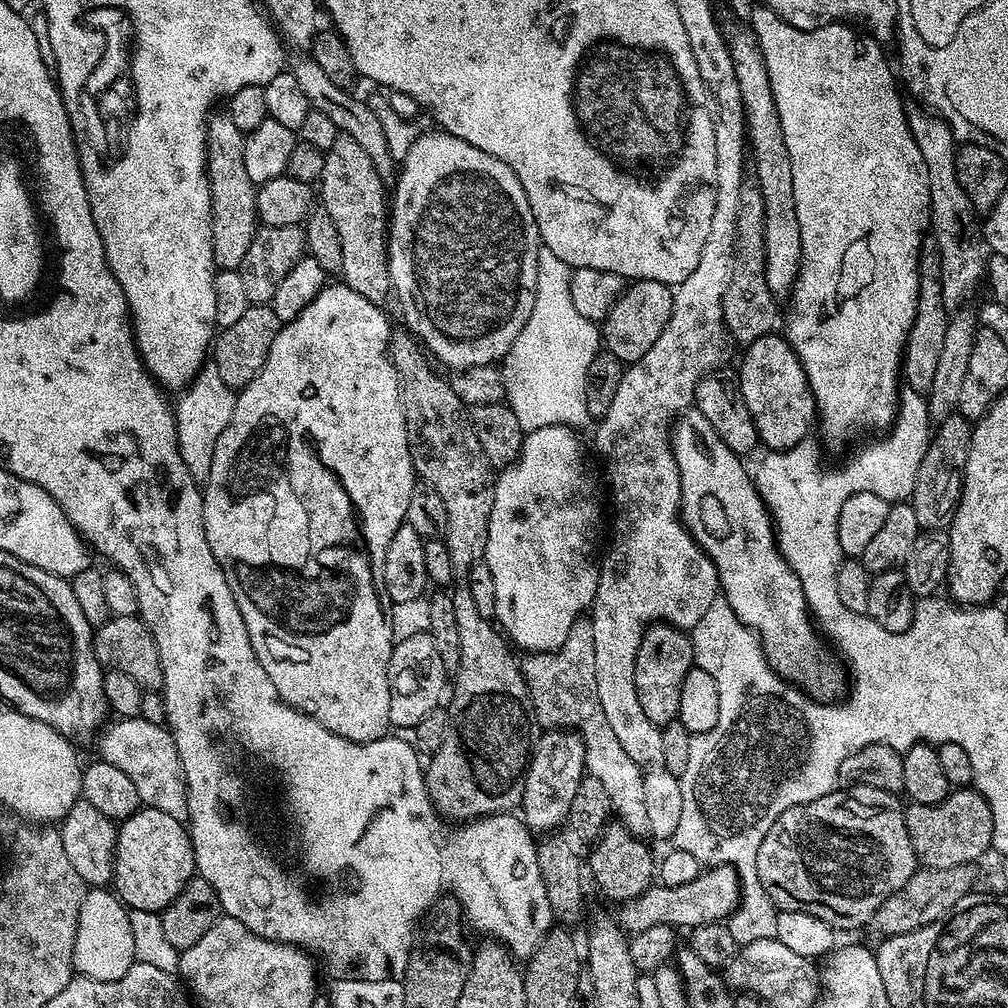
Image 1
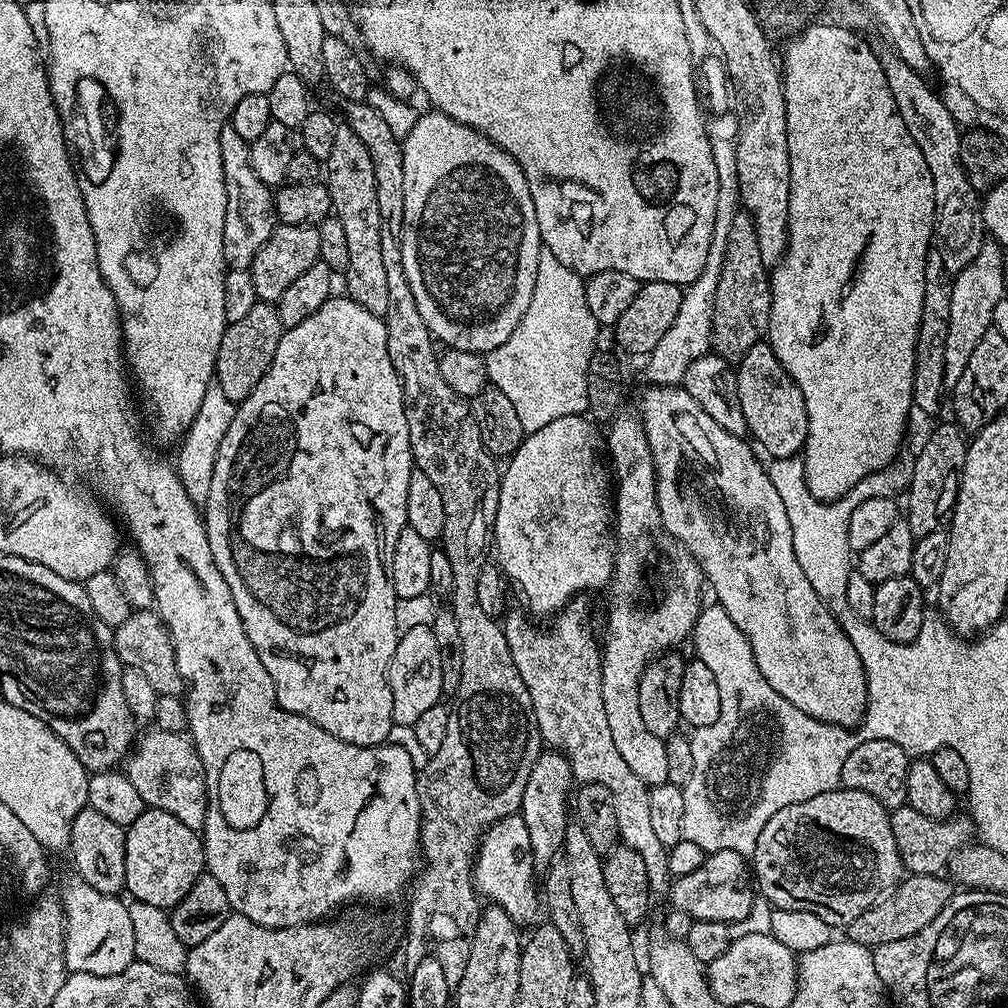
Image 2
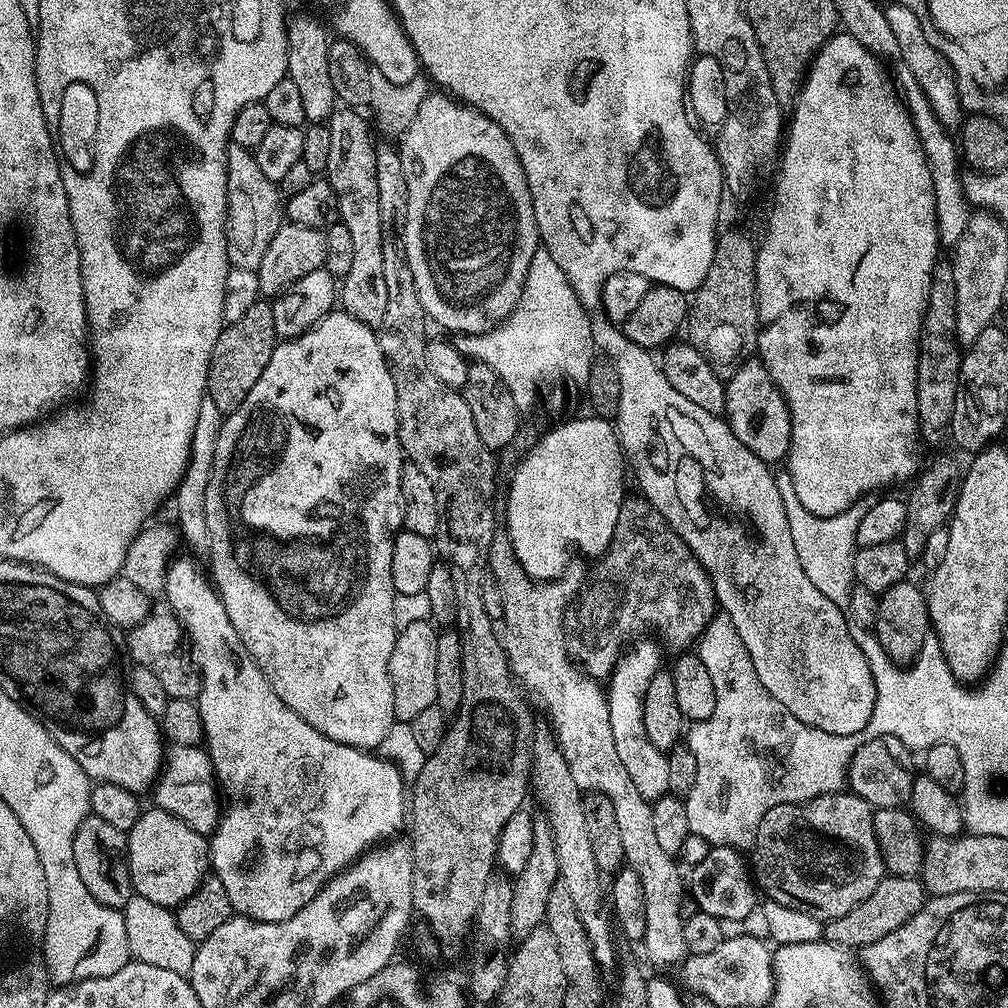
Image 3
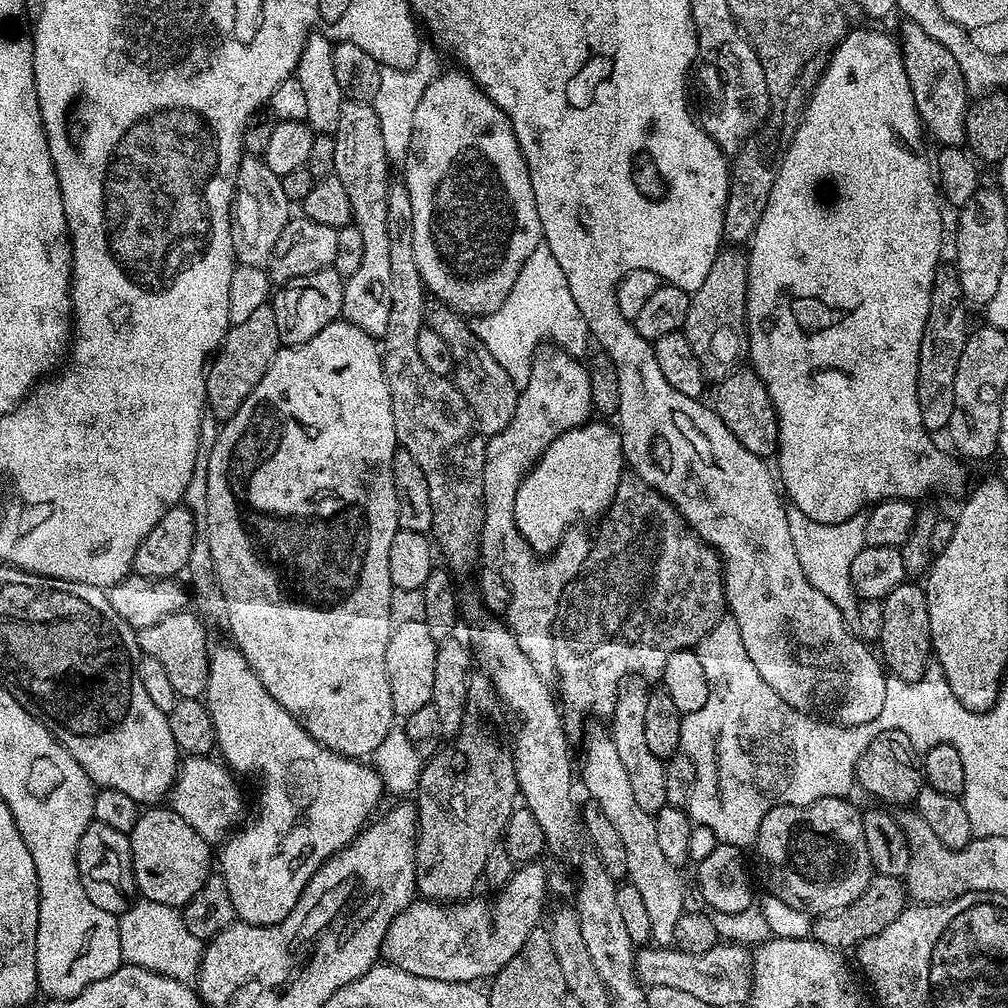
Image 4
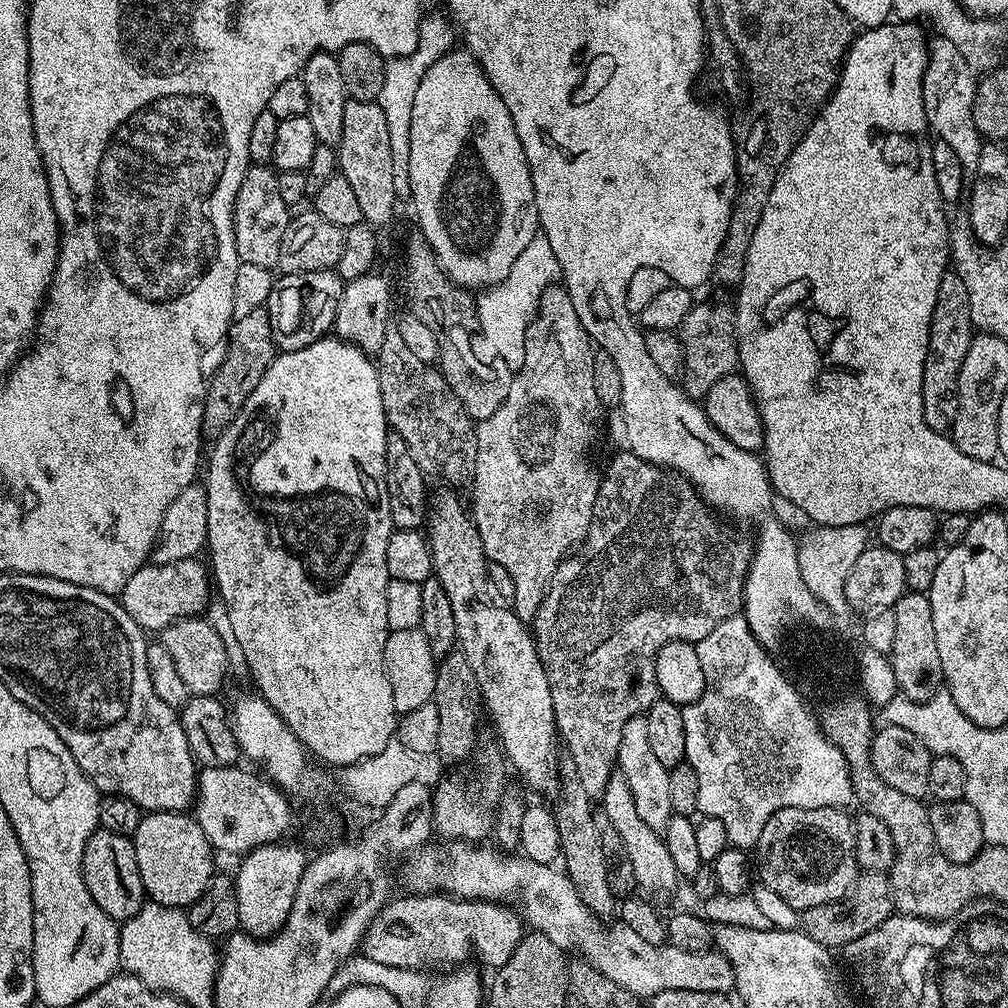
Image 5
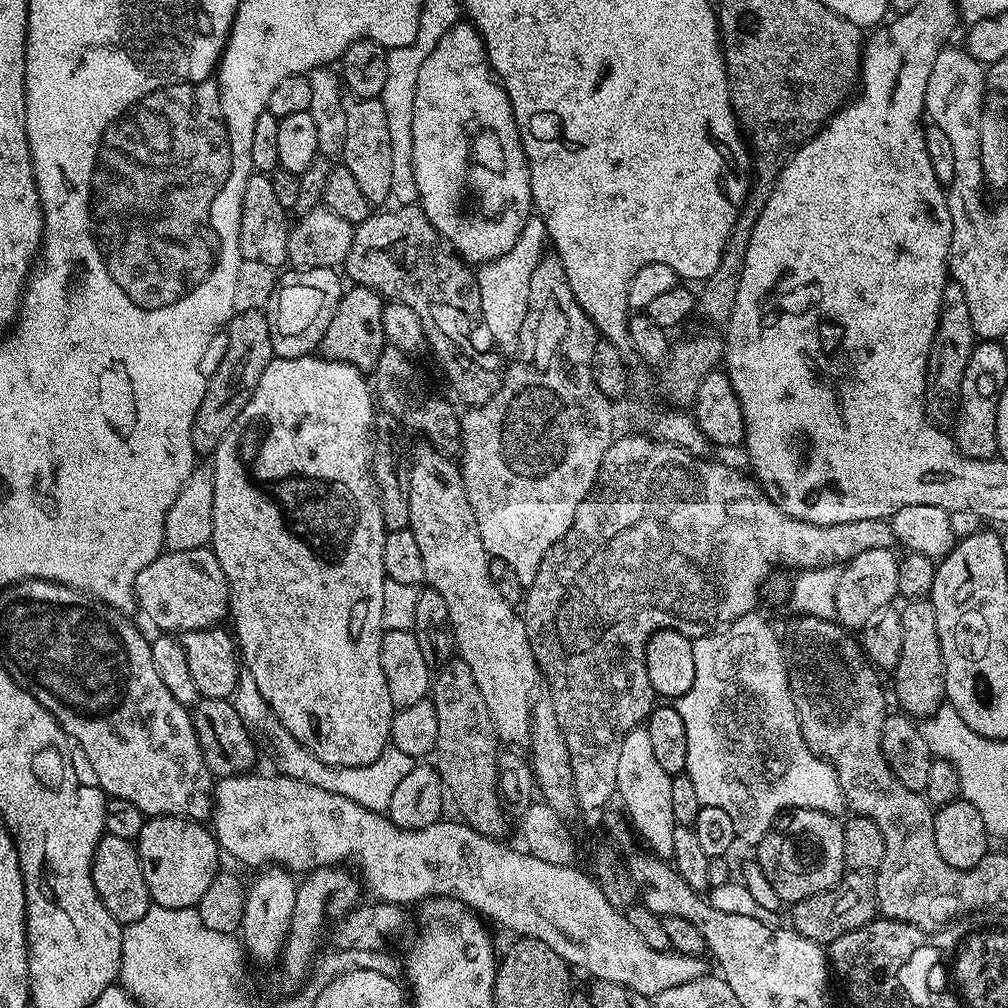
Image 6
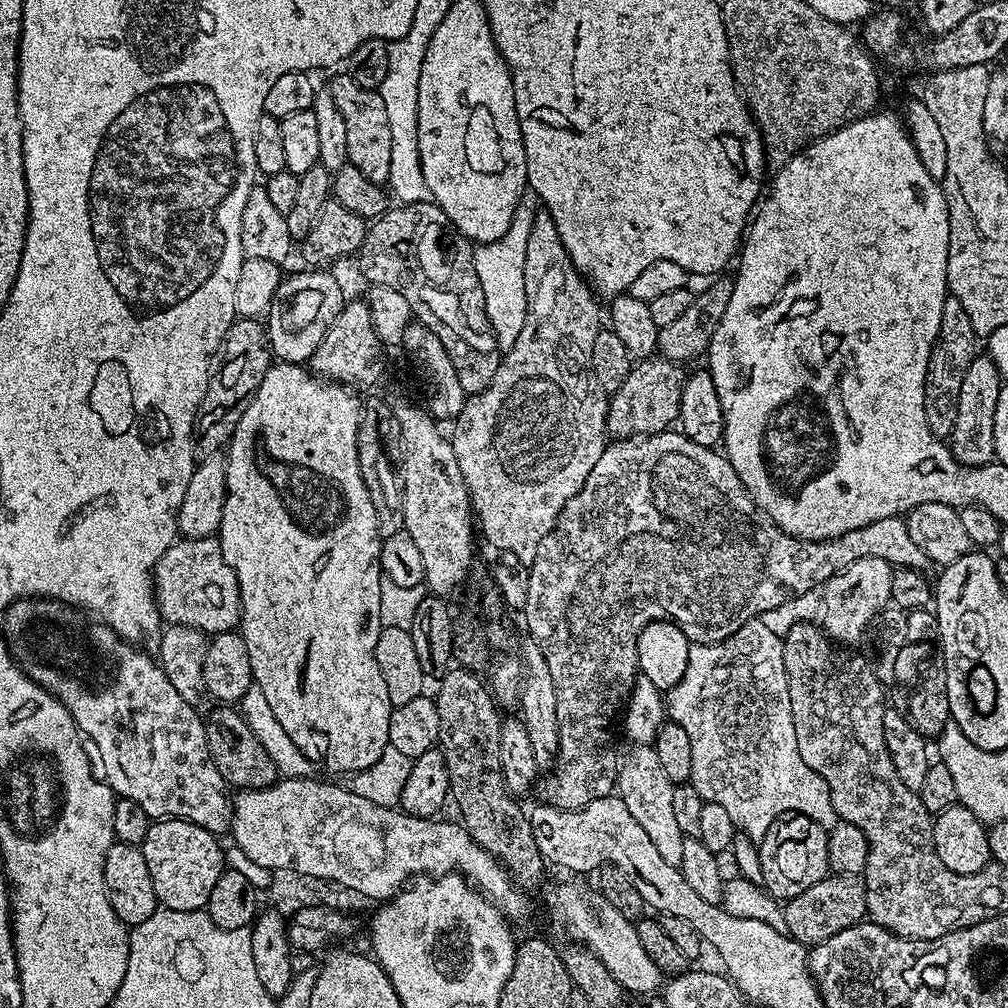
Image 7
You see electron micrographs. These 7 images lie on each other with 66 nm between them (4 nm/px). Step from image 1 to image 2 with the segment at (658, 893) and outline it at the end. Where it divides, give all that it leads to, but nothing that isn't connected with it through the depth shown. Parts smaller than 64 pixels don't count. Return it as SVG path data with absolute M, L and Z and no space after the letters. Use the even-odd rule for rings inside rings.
M734 850L709 853L697 870L677 877L671 883L668 898L677 913L685 914L692 920L727 924L745 920L756 899L747 857Z

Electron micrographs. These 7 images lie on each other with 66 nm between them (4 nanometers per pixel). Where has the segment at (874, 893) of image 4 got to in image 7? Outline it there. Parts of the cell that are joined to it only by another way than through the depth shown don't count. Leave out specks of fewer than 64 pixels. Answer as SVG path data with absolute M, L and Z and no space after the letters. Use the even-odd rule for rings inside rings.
M830 874L822 882L814 882L810 890L802 890L802 894L787 900L783 910L787 935L799 944L811 946L818 942L826 942L826 938L834 938L838 930L846 930L861 923L865 919L868 907L864 885L856 876Z

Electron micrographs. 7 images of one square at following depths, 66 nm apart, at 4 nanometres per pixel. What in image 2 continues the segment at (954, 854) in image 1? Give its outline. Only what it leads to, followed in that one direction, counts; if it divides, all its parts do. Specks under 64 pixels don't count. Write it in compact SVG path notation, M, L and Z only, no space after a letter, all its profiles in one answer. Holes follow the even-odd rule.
M907 806L891 809L890 830L894 830L894 842L904 863L905 873L914 876L939 876L945 871L950 858L960 848L966 848L974 840L971 815L953 814L945 820L926 818L918 810Z

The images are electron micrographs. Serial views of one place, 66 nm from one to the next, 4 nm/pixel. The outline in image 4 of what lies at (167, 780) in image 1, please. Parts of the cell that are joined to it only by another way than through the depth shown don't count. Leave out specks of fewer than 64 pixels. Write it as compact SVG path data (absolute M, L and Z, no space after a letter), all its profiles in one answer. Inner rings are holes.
M211 755L188 756L181 763L176 780L172 783L170 807L189 826L194 826L194 830L202 834L202 838L209 846L216 846L228 839L245 816L244 796L236 785L237 777L219 759L212 759Z

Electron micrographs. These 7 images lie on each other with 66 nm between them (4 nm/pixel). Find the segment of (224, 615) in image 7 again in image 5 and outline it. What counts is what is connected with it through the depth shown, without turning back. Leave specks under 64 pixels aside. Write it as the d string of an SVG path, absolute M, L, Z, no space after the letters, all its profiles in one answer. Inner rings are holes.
M191 556L182 562L165 564L147 563L134 573L130 582L118 593L120 605L138 622L138 626L152 634L169 628L174 620L196 618L209 607L208 599L214 596L214 581L210 568L203 559Z

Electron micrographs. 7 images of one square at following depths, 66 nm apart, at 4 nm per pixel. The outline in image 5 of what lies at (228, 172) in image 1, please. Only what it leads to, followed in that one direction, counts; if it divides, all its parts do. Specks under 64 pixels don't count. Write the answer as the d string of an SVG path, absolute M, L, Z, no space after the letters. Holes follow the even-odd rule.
M252 164L238 186L236 205L232 208L234 218L234 246L238 250L240 263L275 269L280 262L282 234L290 219L290 205L282 202L278 191L278 178L271 167Z

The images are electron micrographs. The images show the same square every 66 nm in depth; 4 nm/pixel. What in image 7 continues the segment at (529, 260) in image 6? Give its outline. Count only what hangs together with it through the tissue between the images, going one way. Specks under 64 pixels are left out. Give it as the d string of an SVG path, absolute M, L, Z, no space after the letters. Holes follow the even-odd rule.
M524 206L517 207L512 215L510 226L499 240L493 244L481 244L472 253L474 270L484 295L484 309L492 332L496 336L496 347L507 350L514 346L518 334L524 325L524 316L528 312L528 299L524 285L524 259L526 258L526 238L530 234L533 213Z

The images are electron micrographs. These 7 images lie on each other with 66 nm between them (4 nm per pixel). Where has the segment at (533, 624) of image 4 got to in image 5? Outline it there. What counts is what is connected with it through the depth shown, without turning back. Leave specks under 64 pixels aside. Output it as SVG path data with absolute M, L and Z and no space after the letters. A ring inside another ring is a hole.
M563 286L547 288L540 299L540 308L536 311L536 317L532 319L532 325L526 330L524 361L520 368L515 369L510 382L510 390L506 394L506 402L502 402L502 406L498 406L498 410L494 410L490 418L476 424L477 454L470 481L470 489L472 488L470 515L482 538L484 554L491 563L502 566L509 572L510 578L514 578L514 602L511 607L516 617L522 621L535 621L536 614L540 610L540 603L548 591L548 583L551 582L552 575L556 573L556 567L573 551L574 546L579 545L583 540L588 523L592 521L592 507L596 501L596 492L600 489L600 480L592 477L592 468L588 465L588 451L591 450L592 443L600 432L600 419L604 415L606 415L606 409L602 402L598 402L598 393L594 387L594 345L588 339L582 322L578 322L578 314L574 314L574 306L568 297L567 288Z

